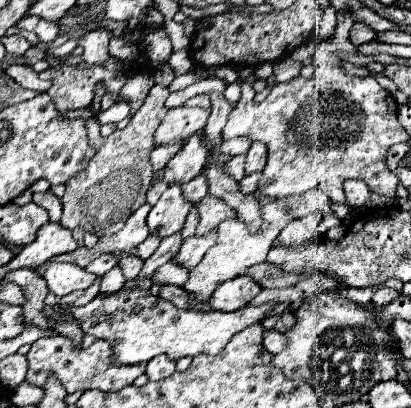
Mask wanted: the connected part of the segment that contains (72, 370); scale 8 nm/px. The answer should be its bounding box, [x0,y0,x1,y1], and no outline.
[27,336,147,392]

